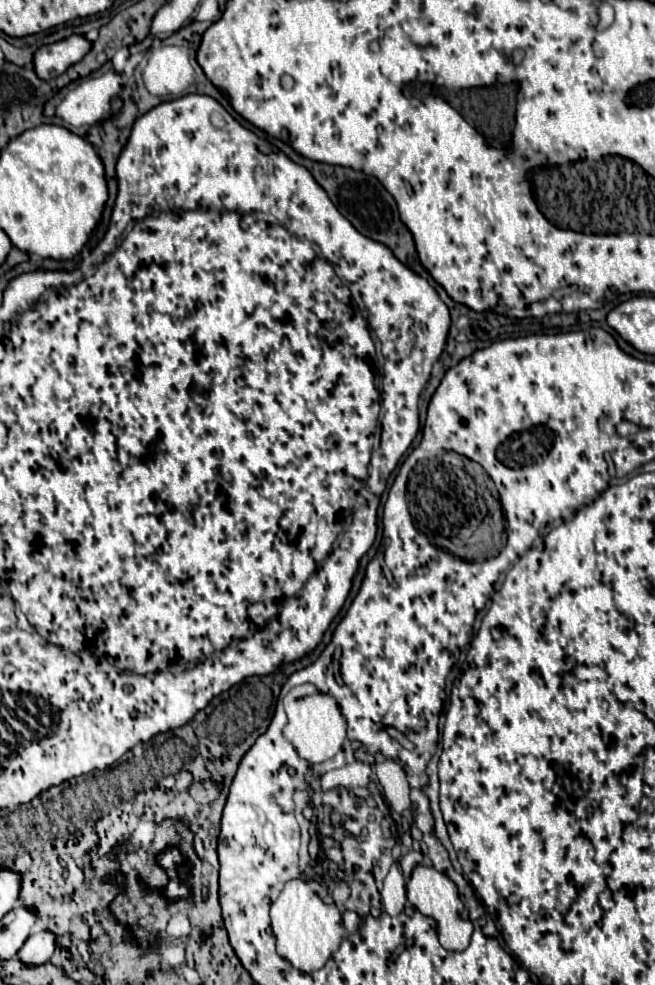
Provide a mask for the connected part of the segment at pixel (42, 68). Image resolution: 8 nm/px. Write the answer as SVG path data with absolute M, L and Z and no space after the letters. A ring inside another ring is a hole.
M73 34L49 46L41 46L35 52L35 72L41 80L57 78L69 66L77 64L89 50L91 50L91 42L79 34Z

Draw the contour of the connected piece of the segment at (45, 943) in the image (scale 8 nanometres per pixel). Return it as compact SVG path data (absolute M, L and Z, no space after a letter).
M41 930L27 938L27 942L19 950L17 958L25 966L41 966L41 964L49 962L53 950L55 950L55 936L47 930Z

